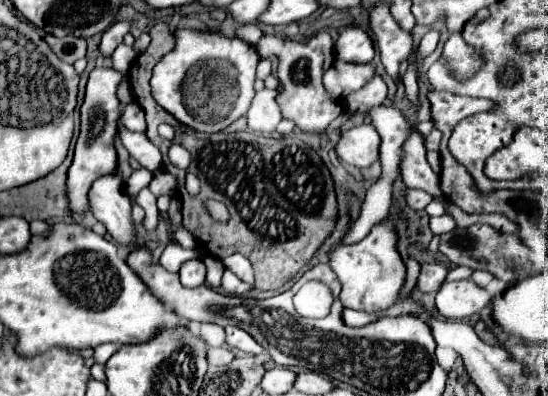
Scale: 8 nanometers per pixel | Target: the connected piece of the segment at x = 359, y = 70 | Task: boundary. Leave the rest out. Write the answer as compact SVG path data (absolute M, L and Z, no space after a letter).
M335 61L323 75L323 85L329 93L331 99L345 99L349 93L359 91L365 87L375 75L375 65L365 63L365 65L355 65L355 63L345 63L345 61Z

